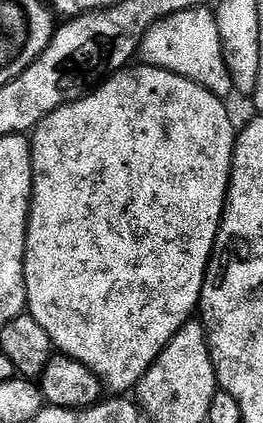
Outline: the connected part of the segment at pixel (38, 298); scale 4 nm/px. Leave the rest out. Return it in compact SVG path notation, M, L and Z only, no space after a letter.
M146 65L132 66L130 69L115 72L114 75L104 78L103 82L98 84L90 93L84 94L82 99L76 103L66 103L64 107L58 107L51 115L40 121L39 126L33 132L31 139L31 156L33 157L33 177L35 183L31 187L31 217L27 220L27 248L25 249L25 285L27 286L27 311L49 333L52 344L62 354L67 355L70 359L81 361L97 377L103 380L103 386L111 393L127 393L127 390L138 388L139 381L149 368L153 361L168 349L167 342L170 344L174 340L175 334L196 314L203 298L203 282L207 279L207 267L211 263L211 254L217 241L219 226L223 224L223 213L227 210L227 190L231 184L231 158L235 152L235 141L237 138L237 127L231 124L231 115L227 112L228 104L224 100L218 99L209 89L181 77L177 73L169 73L165 69L148 67Z

